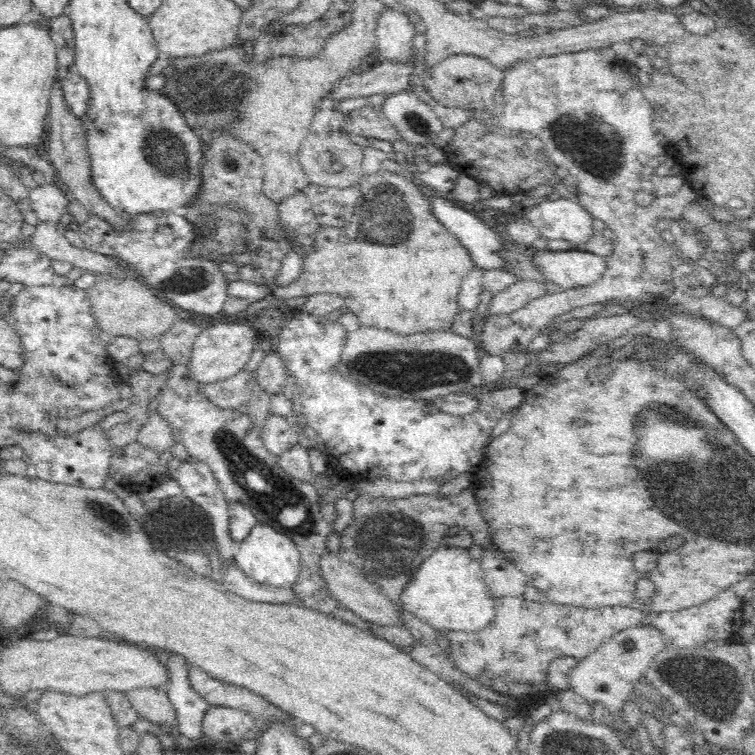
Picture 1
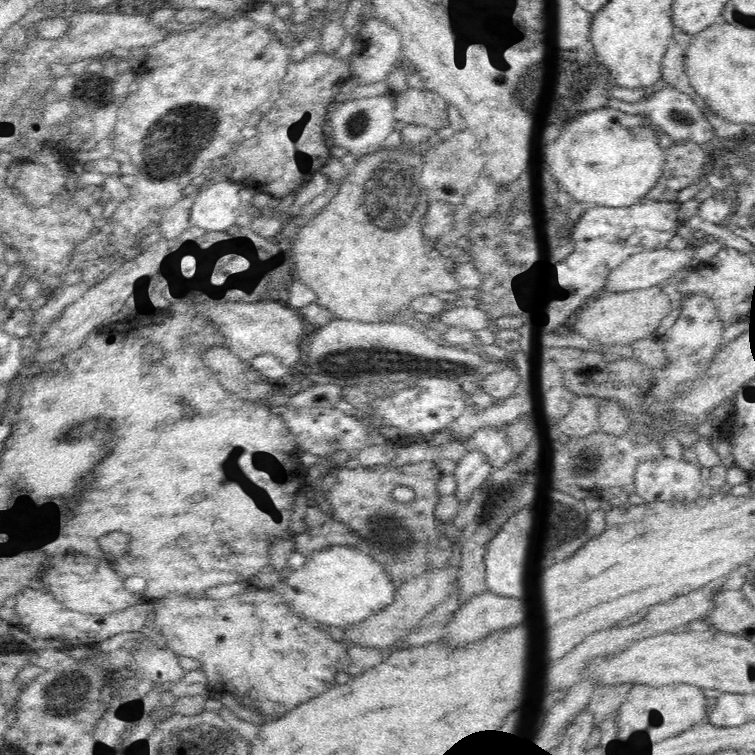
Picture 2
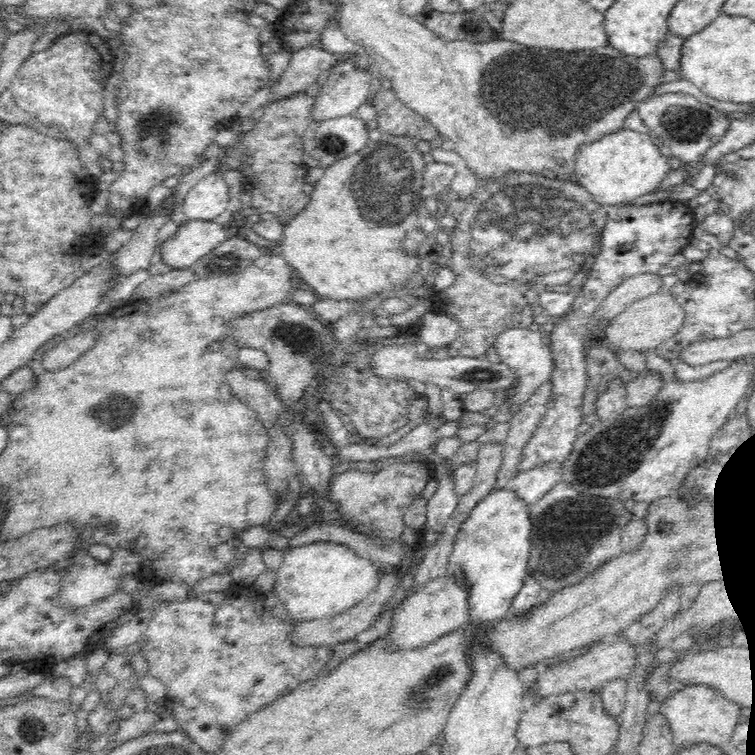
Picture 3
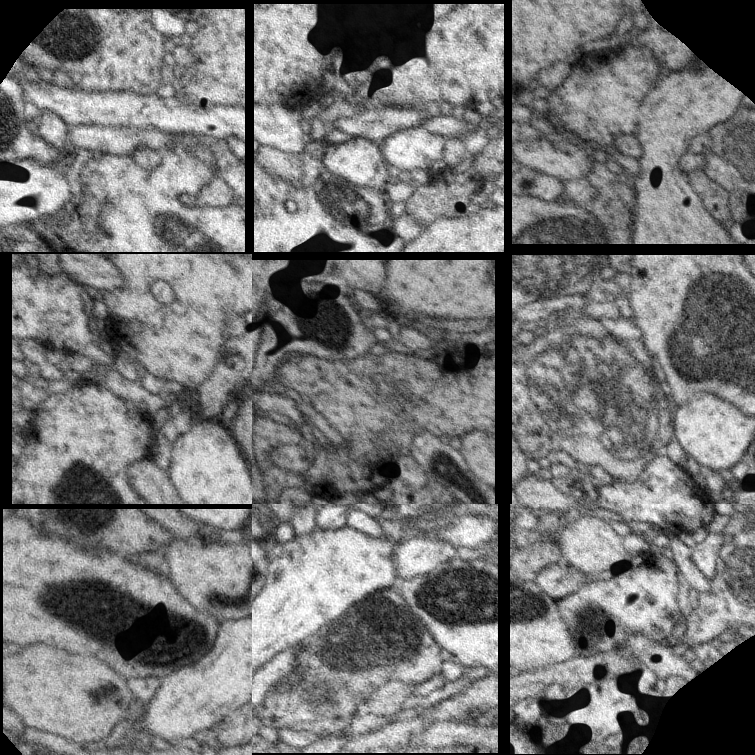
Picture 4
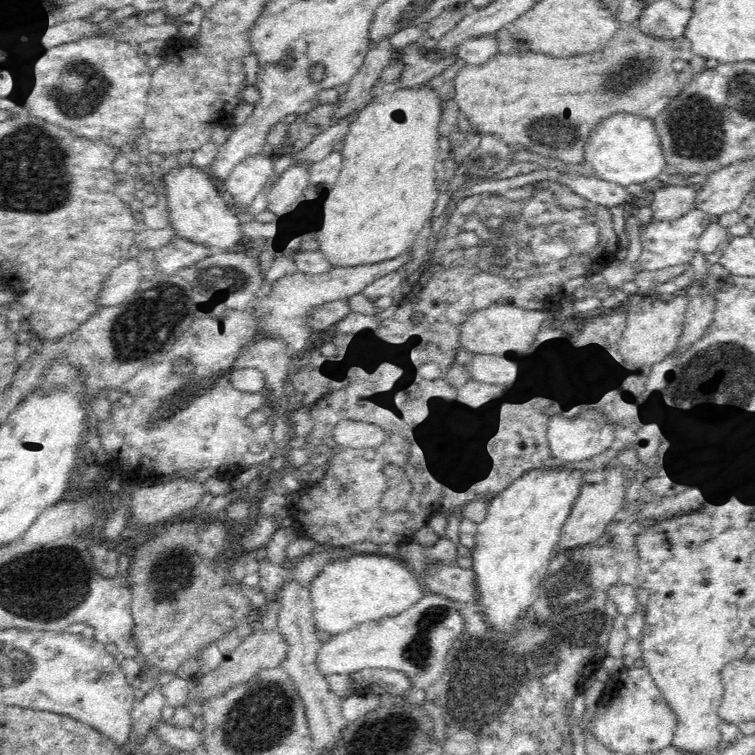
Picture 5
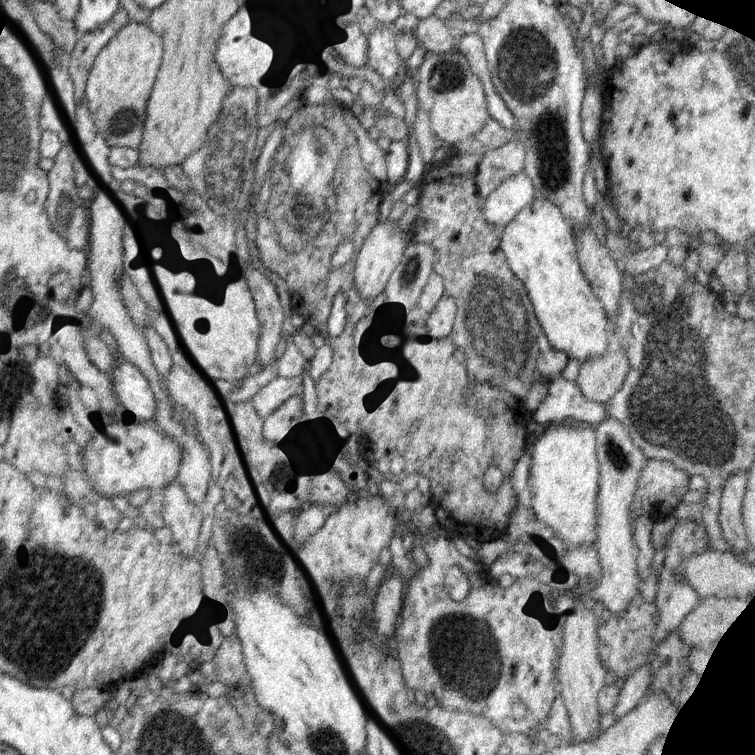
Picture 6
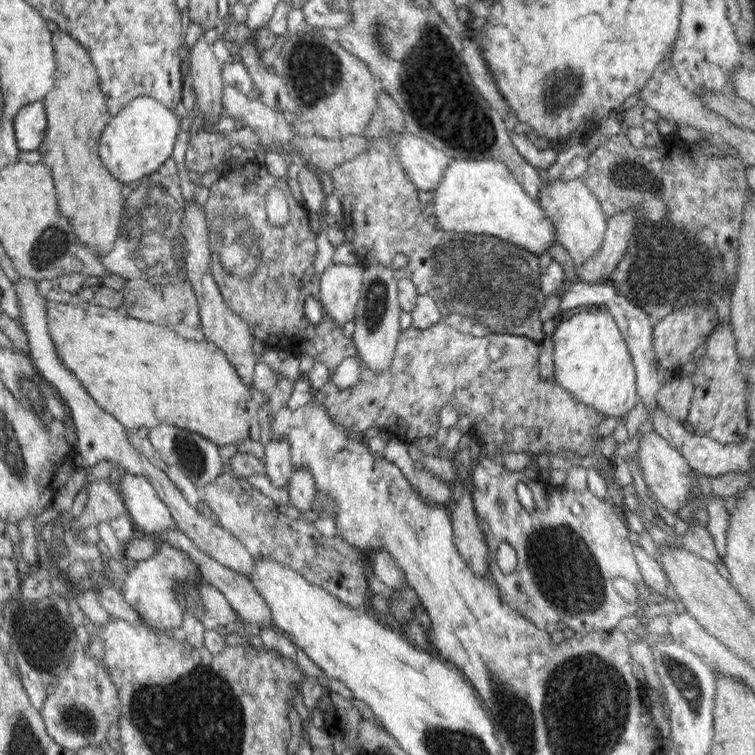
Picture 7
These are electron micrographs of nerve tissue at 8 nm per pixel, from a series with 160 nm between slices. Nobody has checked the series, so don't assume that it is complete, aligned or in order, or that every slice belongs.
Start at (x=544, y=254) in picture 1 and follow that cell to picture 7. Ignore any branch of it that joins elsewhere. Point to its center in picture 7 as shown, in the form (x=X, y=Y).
(x=150, y=589)

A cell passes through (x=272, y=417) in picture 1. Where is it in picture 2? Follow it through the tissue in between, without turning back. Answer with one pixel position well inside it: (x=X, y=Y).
(x=492, y=442)

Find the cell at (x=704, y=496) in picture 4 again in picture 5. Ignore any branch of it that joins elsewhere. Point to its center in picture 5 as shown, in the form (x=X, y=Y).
(x=665, y=243)

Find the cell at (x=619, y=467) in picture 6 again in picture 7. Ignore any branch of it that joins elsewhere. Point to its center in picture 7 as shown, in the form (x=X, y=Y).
(x=666, y=472)

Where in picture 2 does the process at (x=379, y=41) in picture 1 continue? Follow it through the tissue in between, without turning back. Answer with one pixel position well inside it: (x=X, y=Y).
(x=380, y=46)

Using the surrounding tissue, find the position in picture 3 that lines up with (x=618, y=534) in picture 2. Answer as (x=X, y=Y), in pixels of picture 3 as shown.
(x=650, y=525)

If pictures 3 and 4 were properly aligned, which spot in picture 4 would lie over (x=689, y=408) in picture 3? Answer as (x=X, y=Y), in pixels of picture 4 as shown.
(x=554, y=627)

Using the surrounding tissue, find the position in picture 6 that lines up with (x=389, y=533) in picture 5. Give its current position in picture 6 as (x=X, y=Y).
(x=512, y=443)

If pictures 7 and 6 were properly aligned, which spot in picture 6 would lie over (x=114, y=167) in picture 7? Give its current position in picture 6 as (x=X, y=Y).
(x=220, y=58)

